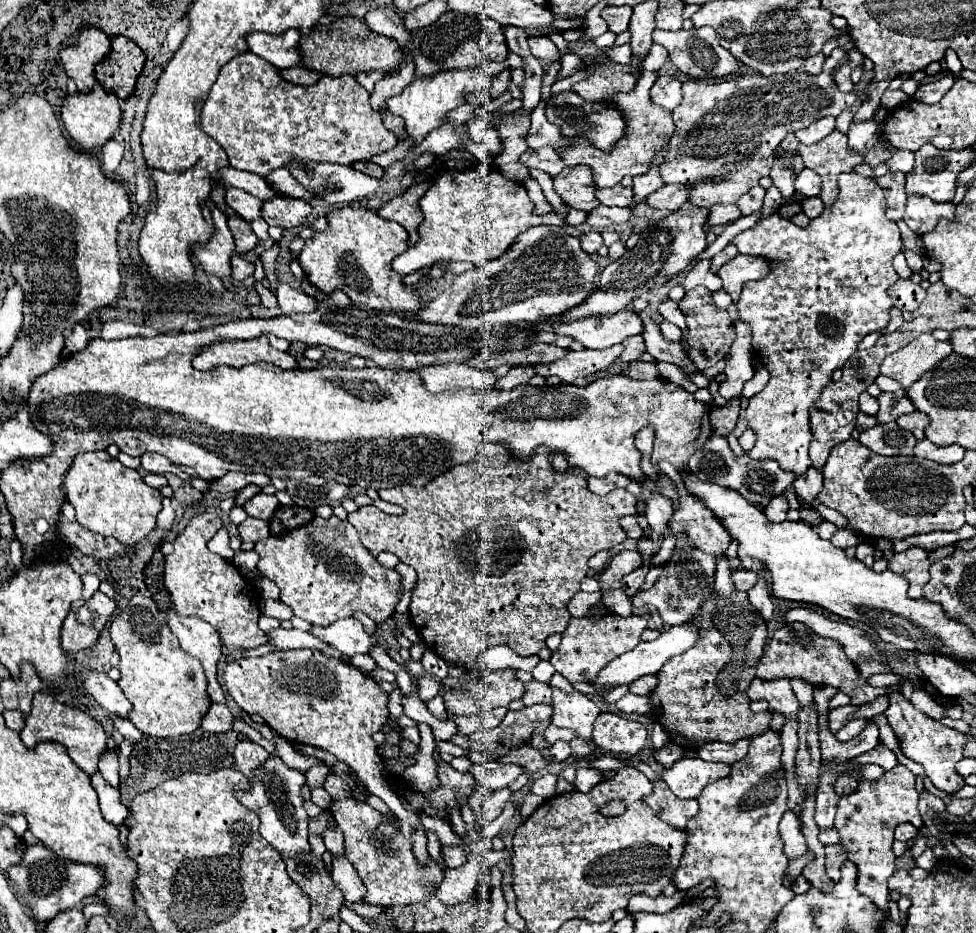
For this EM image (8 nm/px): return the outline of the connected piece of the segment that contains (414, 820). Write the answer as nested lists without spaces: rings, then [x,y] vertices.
[[[278,650],[260,658],[240,658],[226,666],[224,684],[246,714],[258,714],[288,742],[302,742],[334,754],[348,764],[366,790],[372,790],[398,818],[404,838],[412,842],[412,854],[424,868],[430,860],[426,830],[416,812],[402,806],[400,796],[386,784],[384,760],[376,752],[372,734],[388,720],[388,694],[358,668],[330,660],[318,650]]]

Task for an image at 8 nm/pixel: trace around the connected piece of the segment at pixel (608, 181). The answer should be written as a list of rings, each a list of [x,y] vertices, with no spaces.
[[[654,42],[652,48],[650,48],[650,52],[648,52],[648,56],[640,64],[640,78],[638,78],[634,90],[628,92],[628,94],[618,94],[618,96],[612,98],[612,102],[618,106],[618,110],[624,114],[624,118],[628,122],[628,130],[620,138],[616,150],[602,152],[602,150],[596,150],[584,138],[572,138],[570,146],[562,152],[564,164],[568,164],[568,166],[576,166],[576,164],[590,166],[598,188],[614,186],[624,176],[636,176],[636,174],[644,172],[644,164],[648,164],[648,160],[652,158],[654,150],[658,150],[672,136],[672,130],[674,130],[672,113],[668,112],[668,110],[662,110],[662,108],[656,108],[652,104],[650,96],[648,96],[648,92],[650,92],[650,88],[652,88],[652,84],[656,80],[656,72],[662,68],[662,64],[666,60],[668,60],[668,52],[664,50],[664,46],[660,46],[660,44]]]

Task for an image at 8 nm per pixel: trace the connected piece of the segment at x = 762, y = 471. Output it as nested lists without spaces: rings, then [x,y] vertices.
[[[712,434],[712,438],[704,444],[704,448],[700,448],[690,458],[688,466],[700,480],[732,488],[732,490],[740,492],[752,504],[758,504],[762,498],[774,498],[774,496],[782,494],[786,488],[792,486],[792,482],[796,478],[794,474],[788,474],[786,470],[780,470],[776,460],[752,460],[746,454],[744,456],[734,456],[726,438],[718,436],[718,434]]]

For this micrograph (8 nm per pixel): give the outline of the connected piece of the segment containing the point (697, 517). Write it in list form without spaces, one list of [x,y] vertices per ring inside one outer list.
[[[660,462],[660,470],[668,474],[680,494],[680,508],[674,512],[674,520],[668,522],[672,534],[686,534],[694,548],[700,552],[724,556],[732,542],[730,534],[698,498],[688,494],[678,470],[670,462]]]

